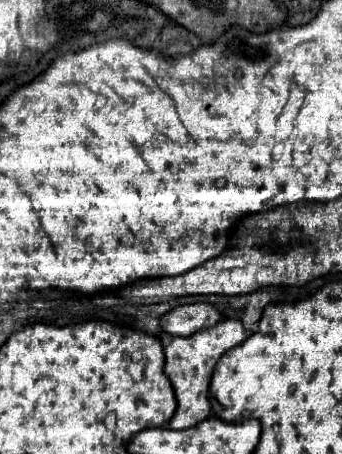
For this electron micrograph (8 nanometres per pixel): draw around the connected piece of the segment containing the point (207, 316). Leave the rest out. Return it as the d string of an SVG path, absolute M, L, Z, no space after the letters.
M191 303L191 305L181 305L173 309L169 315L163 317L161 327L163 331L179 337L193 335L195 331L215 327L223 315L209 303Z

